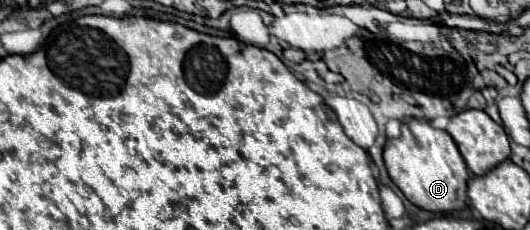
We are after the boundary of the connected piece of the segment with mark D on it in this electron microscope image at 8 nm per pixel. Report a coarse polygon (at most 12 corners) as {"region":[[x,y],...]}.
{"region":[[408,118],[384,144],[392,182],[418,208],[466,204],[452,136]]}

